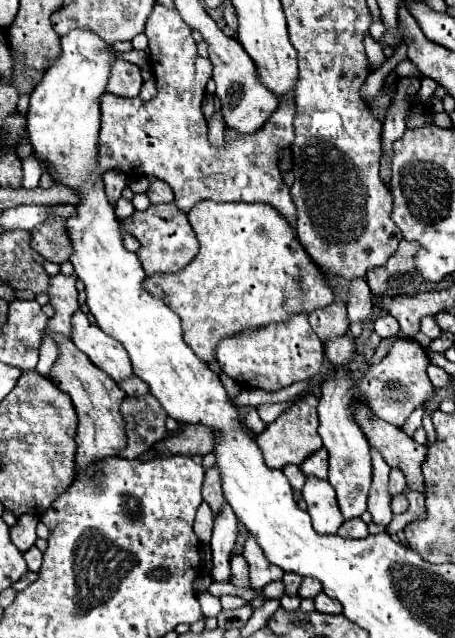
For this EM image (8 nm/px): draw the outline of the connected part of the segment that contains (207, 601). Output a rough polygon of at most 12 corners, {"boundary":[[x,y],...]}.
{"boundary":[[207,591],[197,596],[203,615],[217,617],[222,611],[220,598]]}

